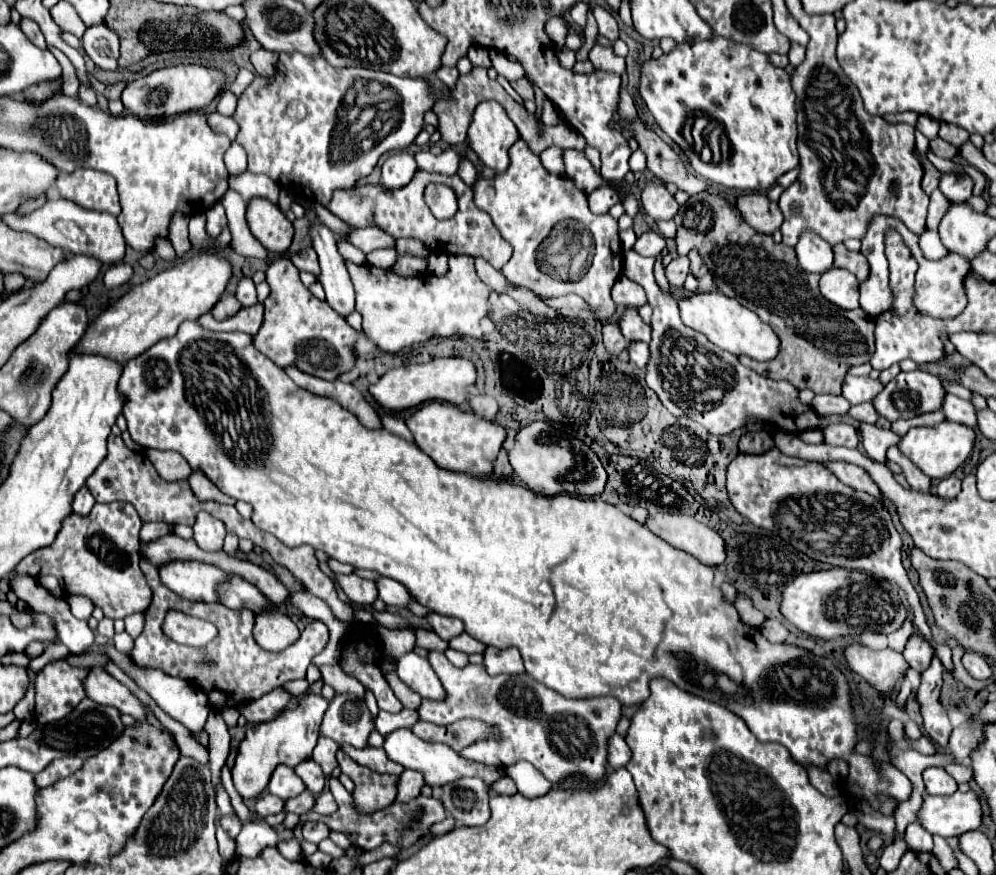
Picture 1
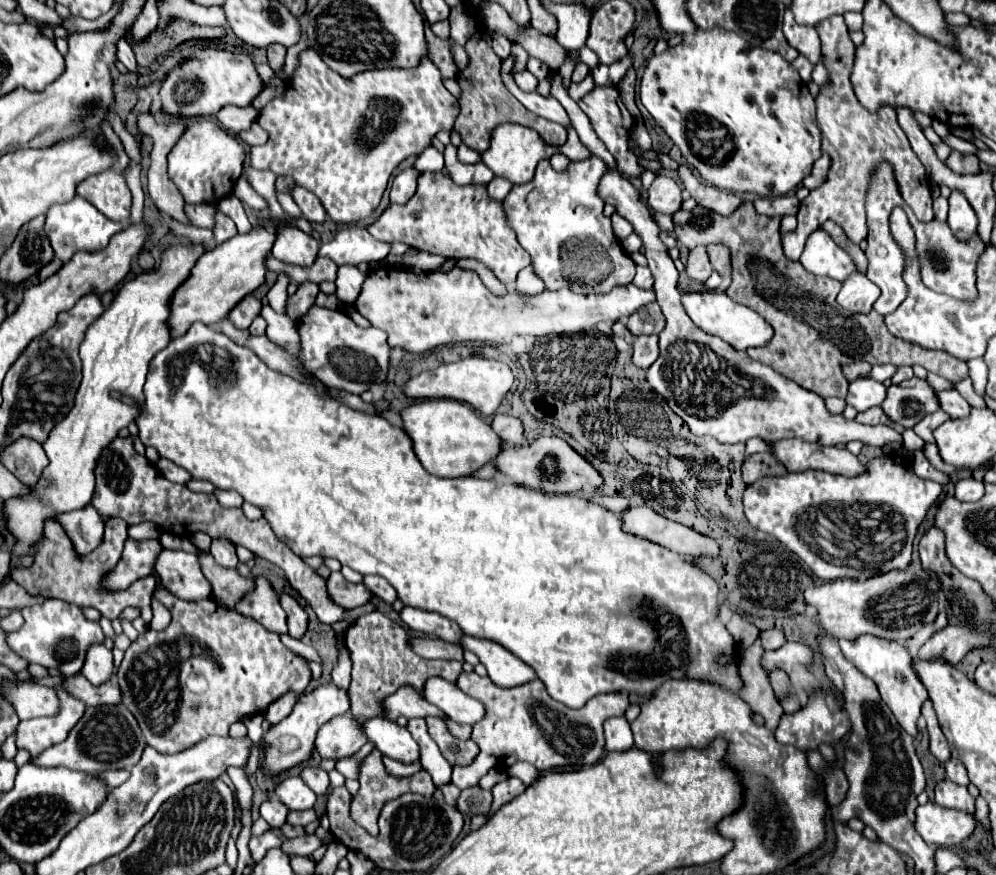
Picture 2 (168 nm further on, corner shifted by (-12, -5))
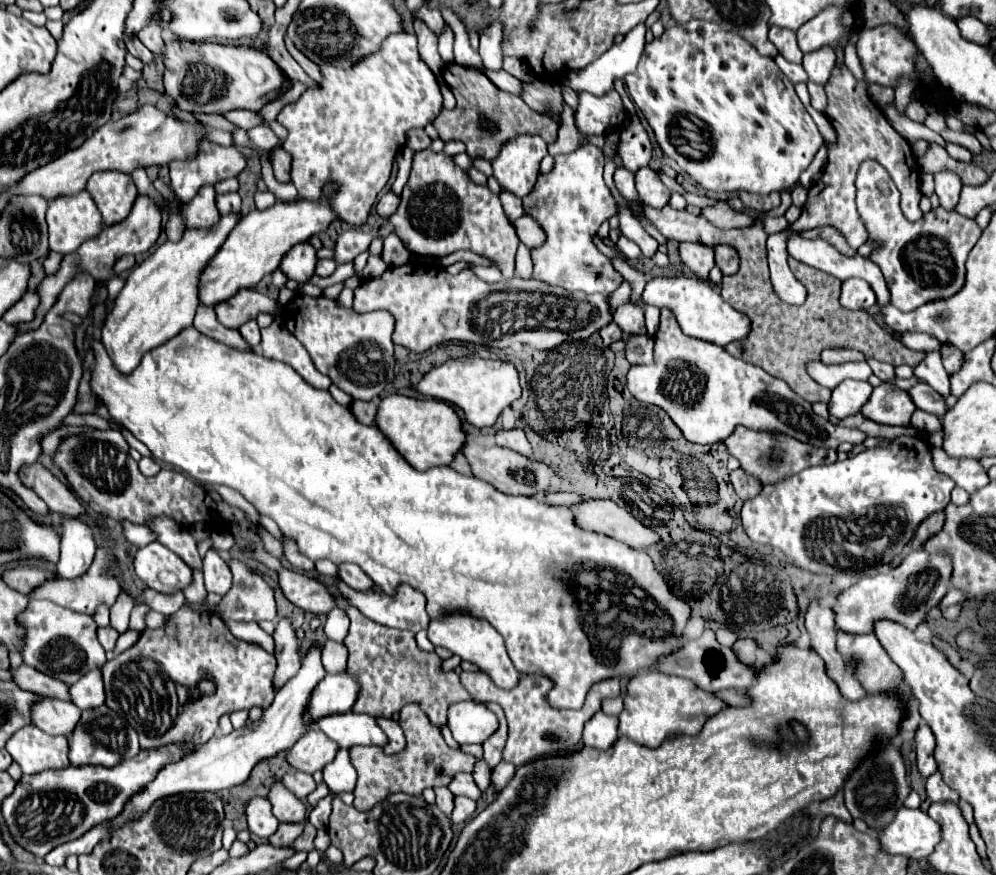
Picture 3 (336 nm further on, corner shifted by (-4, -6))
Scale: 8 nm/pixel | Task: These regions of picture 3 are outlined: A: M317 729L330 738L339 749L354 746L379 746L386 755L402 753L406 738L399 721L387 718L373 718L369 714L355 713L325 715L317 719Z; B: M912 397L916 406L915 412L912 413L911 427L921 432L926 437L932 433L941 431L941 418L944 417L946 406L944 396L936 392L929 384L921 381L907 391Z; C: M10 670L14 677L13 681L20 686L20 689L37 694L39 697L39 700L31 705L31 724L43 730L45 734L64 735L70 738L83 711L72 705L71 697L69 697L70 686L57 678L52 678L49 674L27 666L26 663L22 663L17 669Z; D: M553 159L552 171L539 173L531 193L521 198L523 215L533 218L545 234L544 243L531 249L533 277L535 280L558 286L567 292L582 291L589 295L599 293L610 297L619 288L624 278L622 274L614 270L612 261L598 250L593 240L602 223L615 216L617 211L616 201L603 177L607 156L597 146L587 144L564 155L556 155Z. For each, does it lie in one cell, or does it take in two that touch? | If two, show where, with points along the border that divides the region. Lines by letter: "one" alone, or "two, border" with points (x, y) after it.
A: two, border (377, 719), (377, 724), (387, 737), (387, 744), (383, 748)
B: two, border (917, 409), (933, 413), (940, 419)
C: two, border (39, 697), (53, 697), (70, 701)
D: one

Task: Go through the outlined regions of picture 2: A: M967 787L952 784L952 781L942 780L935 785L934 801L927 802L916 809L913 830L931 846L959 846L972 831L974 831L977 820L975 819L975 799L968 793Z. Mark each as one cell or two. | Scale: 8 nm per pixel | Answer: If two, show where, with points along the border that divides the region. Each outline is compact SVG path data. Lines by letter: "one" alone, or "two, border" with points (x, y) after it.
A: two, border (934, 802), (944, 807), (956, 808), (973, 814)

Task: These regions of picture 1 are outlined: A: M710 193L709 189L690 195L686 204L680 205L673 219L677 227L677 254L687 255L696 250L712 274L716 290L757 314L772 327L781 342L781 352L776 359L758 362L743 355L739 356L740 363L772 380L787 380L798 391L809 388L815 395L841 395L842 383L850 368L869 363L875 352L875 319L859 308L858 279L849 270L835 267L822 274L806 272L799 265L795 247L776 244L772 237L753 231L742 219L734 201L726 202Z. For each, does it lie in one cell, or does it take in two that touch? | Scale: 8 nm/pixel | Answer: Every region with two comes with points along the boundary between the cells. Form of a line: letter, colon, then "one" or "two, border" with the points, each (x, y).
A: two, border (821, 274), (818, 280), (818, 288), (825, 299), (844, 309), (858, 307)

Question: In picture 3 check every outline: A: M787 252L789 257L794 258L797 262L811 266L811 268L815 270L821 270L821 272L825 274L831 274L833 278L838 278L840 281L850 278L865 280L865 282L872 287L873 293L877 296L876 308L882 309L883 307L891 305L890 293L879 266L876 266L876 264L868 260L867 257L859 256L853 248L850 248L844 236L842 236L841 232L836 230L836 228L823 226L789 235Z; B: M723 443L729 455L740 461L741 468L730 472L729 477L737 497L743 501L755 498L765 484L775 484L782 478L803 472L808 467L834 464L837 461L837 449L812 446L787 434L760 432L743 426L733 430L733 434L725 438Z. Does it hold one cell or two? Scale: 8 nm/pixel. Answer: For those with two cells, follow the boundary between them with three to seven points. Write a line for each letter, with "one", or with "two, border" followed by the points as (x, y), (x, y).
A: two, border (800, 234), (807, 238), (821, 237), (844, 255), (850, 256), (856, 253)
B: two, border (740, 468), (755, 476), (763, 484)

